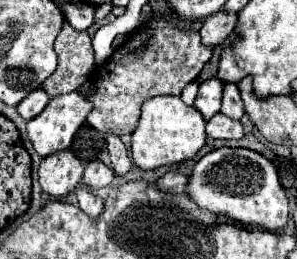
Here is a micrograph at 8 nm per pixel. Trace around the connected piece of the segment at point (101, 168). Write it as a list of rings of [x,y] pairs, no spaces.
[[[94,160],[86,166],[82,184],[86,184],[92,190],[100,190],[100,188],[110,186],[112,180],[114,180],[114,172],[108,166],[104,166],[100,160]]]

